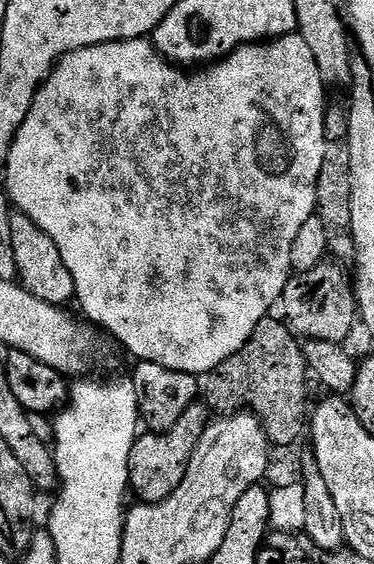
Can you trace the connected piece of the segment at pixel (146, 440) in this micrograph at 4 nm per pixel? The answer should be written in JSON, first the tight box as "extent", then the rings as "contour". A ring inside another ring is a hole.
{"extent":[130,402,213,504],"contour":[[[196,402],[189,406],[189,410],[185,410],[185,414],[181,414],[177,426],[173,426],[168,432],[148,431],[140,435],[131,451],[130,491],[134,495],[136,492],[138,499],[148,504],[169,498],[169,494],[173,494],[173,490],[181,486],[187,467],[191,465],[191,459],[197,450],[197,442],[201,442],[201,434],[211,425],[212,419],[213,413],[206,403]]]}

